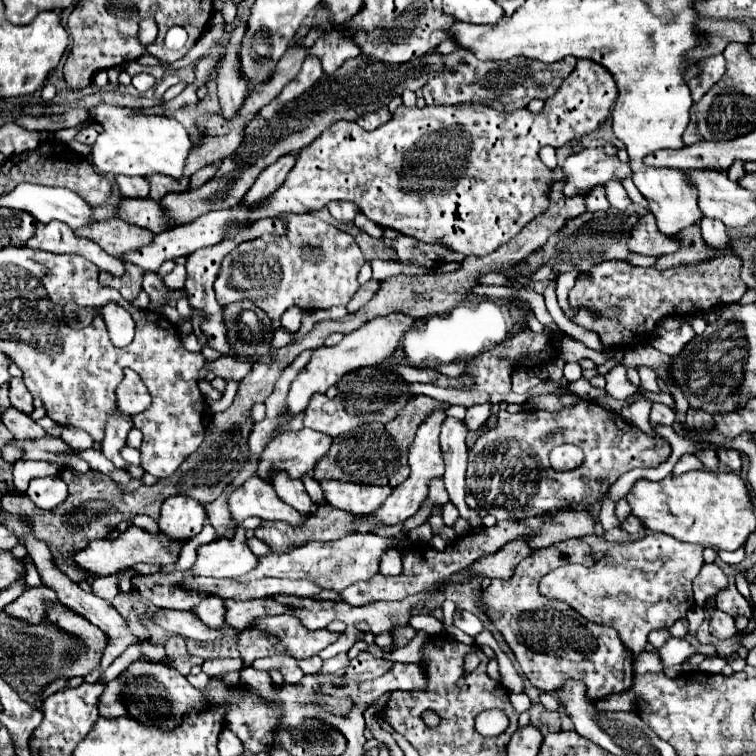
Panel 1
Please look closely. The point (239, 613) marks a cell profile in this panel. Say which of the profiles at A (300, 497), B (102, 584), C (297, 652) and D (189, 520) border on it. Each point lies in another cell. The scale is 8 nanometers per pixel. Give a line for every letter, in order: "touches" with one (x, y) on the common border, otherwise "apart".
A: apart
B: apart
C: touches (269, 614)
D: apart

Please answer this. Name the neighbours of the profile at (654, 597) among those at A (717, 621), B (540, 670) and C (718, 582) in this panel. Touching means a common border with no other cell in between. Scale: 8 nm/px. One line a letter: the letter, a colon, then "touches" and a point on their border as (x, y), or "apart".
A: apart
B: touches (576, 609)
C: touches (692, 582)

